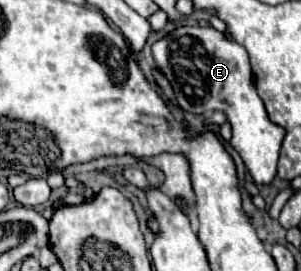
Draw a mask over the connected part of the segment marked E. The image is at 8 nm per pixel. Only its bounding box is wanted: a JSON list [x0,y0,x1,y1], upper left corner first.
[153,27,285,185]

